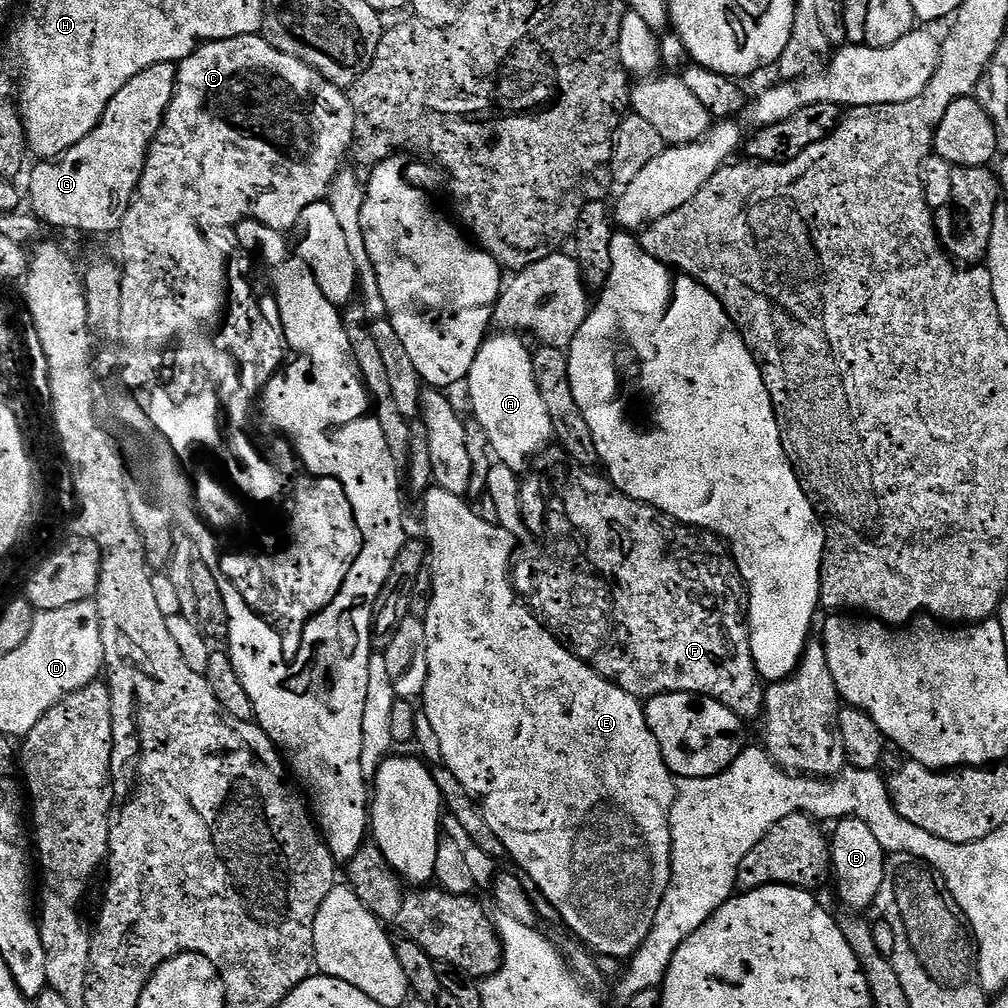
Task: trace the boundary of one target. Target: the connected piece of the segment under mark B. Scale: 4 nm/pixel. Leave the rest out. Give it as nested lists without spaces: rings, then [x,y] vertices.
[[[845,818],[833,828],[836,829],[830,832],[830,872],[833,877],[836,875],[834,891],[839,903],[853,910],[871,909],[884,877],[884,848],[878,846],[878,838],[861,820]]]

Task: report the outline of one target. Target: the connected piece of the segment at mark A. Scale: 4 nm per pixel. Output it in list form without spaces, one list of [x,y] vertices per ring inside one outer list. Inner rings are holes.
[[[516,334],[496,335],[500,336],[489,335],[484,340],[470,366],[466,381],[468,400],[472,403],[475,427],[483,432],[483,439],[487,441],[491,455],[499,463],[520,470],[523,469],[524,460],[531,461],[553,443],[552,423],[550,416],[546,414],[546,406],[542,403],[542,394],[538,394],[538,386],[534,382],[532,352],[521,345]]]

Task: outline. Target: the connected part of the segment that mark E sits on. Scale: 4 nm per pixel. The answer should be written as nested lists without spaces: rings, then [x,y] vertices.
[[[431,487],[427,492],[423,493],[424,500],[424,533],[423,539],[426,541],[427,551],[430,553],[430,572],[432,568],[432,592],[428,596],[428,612],[422,617],[424,622],[424,633],[426,634],[426,666],[428,673],[426,674],[426,682],[424,686],[424,694],[422,697],[422,711],[430,720],[431,729],[438,738],[438,746],[441,747],[441,761],[443,767],[450,770],[450,774],[454,774],[454,778],[458,778],[458,782],[467,790],[468,795],[473,797],[480,809],[484,813],[484,821],[486,826],[490,826],[490,830],[498,838],[498,842],[502,842],[507,859],[512,859],[526,875],[532,879],[532,884],[548,899],[548,904],[554,911],[560,915],[560,920],[573,932],[575,939],[579,941],[583,947],[591,950],[597,957],[602,956],[624,956],[631,957],[632,953],[639,947],[641,941],[644,940],[645,929],[651,925],[652,918],[655,916],[658,906],[662,902],[662,898],[668,889],[668,882],[672,877],[672,839],[670,838],[668,815],[672,809],[672,802],[676,797],[676,785],[672,771],[666,766],[666,762],[662,758],[662,752],[658,746],[658,742],[654,738],[648,723],[644,718],[644,710],[641,701],[637,697],[631,696],[626,690],[621,688],[608,688],[608,680],[602,678],[596,672],[588,672],[588,668],[584,668],[584,664],[576,664],[573,656],[568,656],[568,652],[560,652],[560,648],[556,648],[556,644],[552,644],[552,640],[548,640],[548,636],[544,636],[544,632],[540,632],[540,628],[536,628],[536,622],[528,620],[528,612],[520,612],[520,608],[516,608],[516,604],[512,604],[512,592],[508,592],[508,584],[504,584],[504,560],[514,560],[514,557],[508,553],[508,540],[511,534],[499,524],[491,519],[483,520],[470,505],[464,496],[455,496],[450,494],[450,490],[442,490],[438,487]]]

